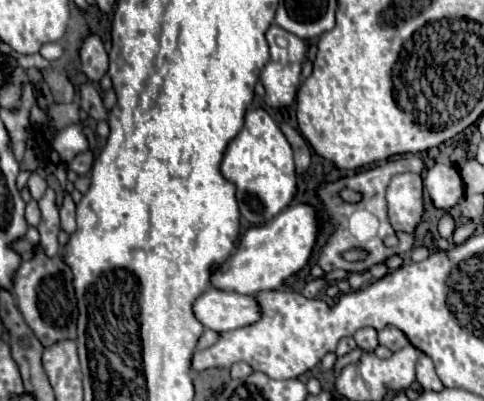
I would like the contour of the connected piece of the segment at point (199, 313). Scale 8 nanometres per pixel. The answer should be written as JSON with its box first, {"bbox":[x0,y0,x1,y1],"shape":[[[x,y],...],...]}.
{"bbox":[194,287,262,333],"shape":[[[208,287],[208,291],[196,299],[194,311],[196,319],[200,319],[206,329],[218,333],[252,325],[262,317],[260,303],[252,295],[240,295],[216,287]]]}

